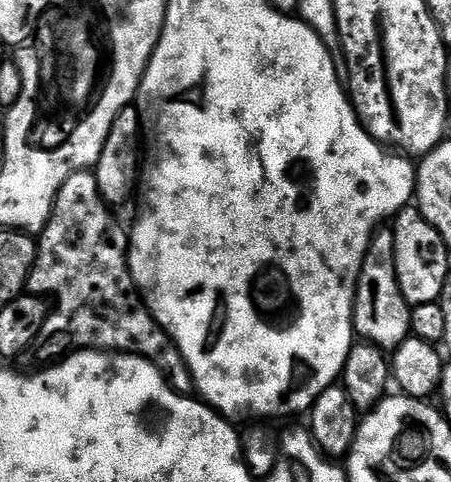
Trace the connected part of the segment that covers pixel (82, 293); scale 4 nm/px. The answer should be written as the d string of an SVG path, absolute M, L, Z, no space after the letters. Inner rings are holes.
M92 170L76 171L58 189L51 217L36 240L37 260L29 274L28 290L42 297L54 295L57 307L50 310L39 337L35 337L31 355L38 359L38 364L49 365L60 360L63 355L61 347L69 349L106 349L141 355L150 359L168 379L170 387L183 396L194 394L193 374L185 363L181 350L173 343L172 337L155 321L147 309L141 293L138 291L133 274L129 272L129 235L121 228L121 223L112 215L110 204L101 196L96 174Z

